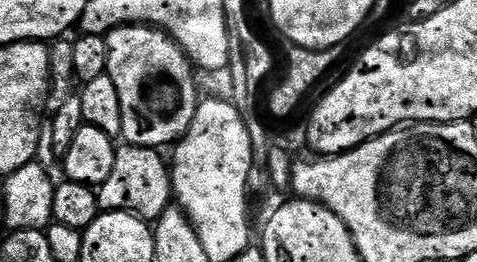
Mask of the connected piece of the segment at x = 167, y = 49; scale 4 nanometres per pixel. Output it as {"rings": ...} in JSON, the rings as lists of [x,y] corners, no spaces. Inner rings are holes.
{"rings":[[[124,24],[116,29],[112,29],[105,35],[108,42],[108,66],[106,67],[106,75],[112,78],[112,83],[116,85],[116,91],[120,94],[120,114],[124,117],[122,123],[121,139],[127,144],[135,144],[136,146],[144,146],[145,148],[165,149],[165,144],[169,146],[177,145],[178,141],[185,136],[186,132],[192,126],[192,118],[196,114],[200,103],[200,95],[198,96],[198,84],[194,81],[196,68],[191,63],[184,49],[160,27],[153,27],[148,24]]]}

